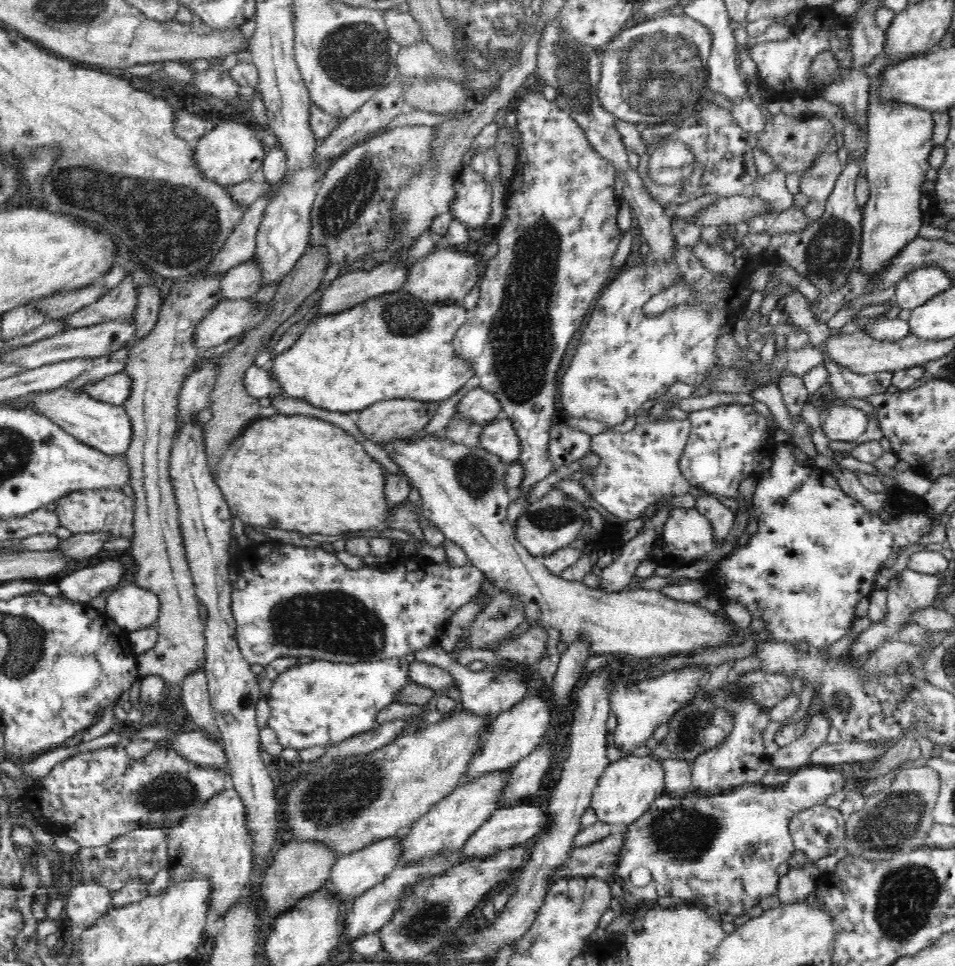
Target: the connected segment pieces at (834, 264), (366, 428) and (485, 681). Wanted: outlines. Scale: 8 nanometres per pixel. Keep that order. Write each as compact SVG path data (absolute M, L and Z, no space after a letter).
M848 159L824 205L821 217L797 234L788 232L772 235L765 249L770 256L778 256L785 265L796 270L798 276L808 278L823 296L838 292L850 274L859 270L863 211L855 199L855 184L861 170L857 162Z
M384 400L380 404L372 404L368 408L364 408L358 414L358 430L362 432L362 436L370 442L384 447L395 443L396 440L408 439L416 432L425 428L436 414L438 403L424 401L416 402L416 400Z
M439 643L429 646L425 650L417 651L414 654L417 661L438 666L452 676L453 680L459 686L457 693L463 704L463 710L486 722L491 723L502 712L514 708L525 697L528 691L528 676L524 672L511 668L507 668L506 671L502 672L499 670L493 672L487 669L483 671L471 671L468 667L456 663L450 657L450 653L445 651Z

